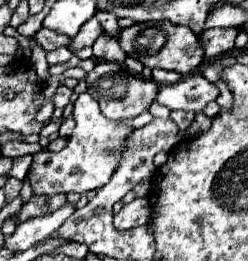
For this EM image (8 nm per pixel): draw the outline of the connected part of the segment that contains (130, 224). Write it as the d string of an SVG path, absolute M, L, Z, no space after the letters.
M135 198L133 202L125 204L115 216L113 216L113 226L117 230L129 230L141 224L149 224L151 220L151 204L149 198Z

